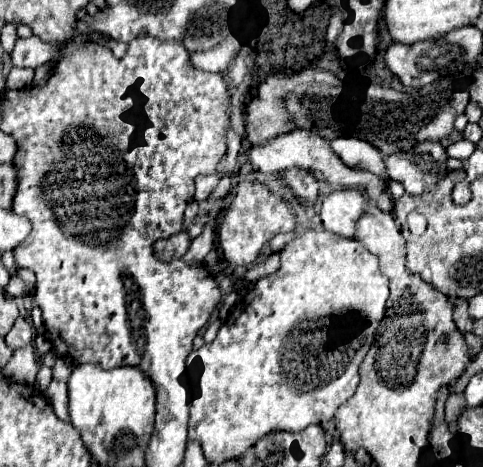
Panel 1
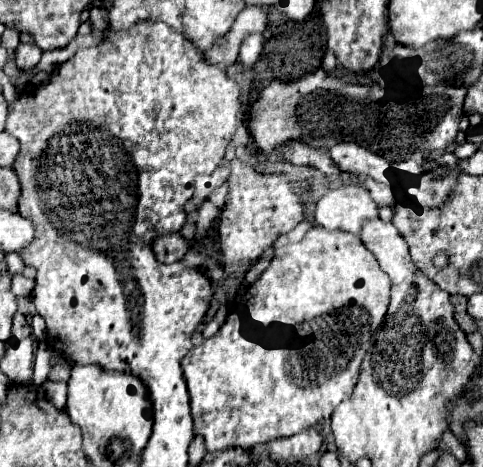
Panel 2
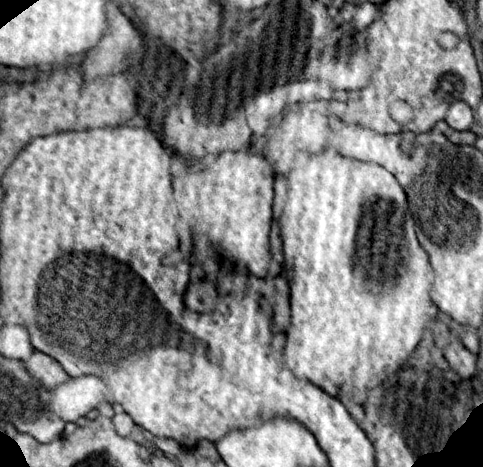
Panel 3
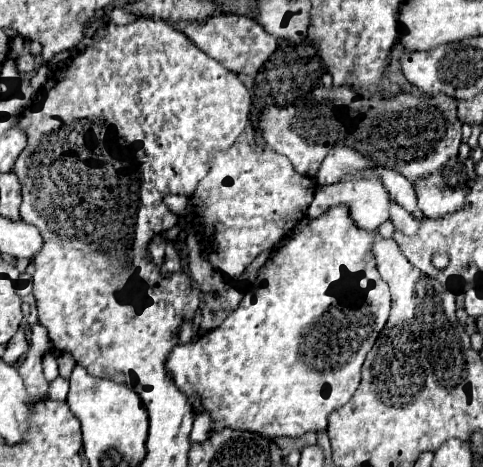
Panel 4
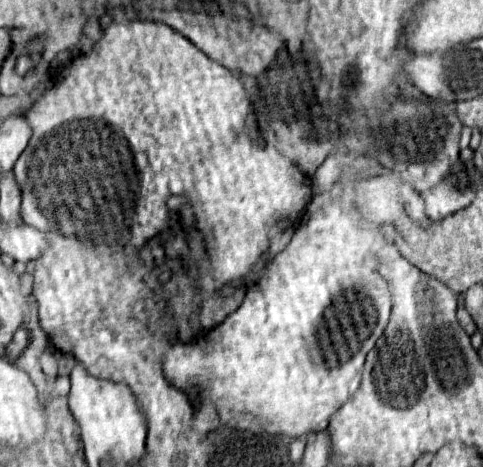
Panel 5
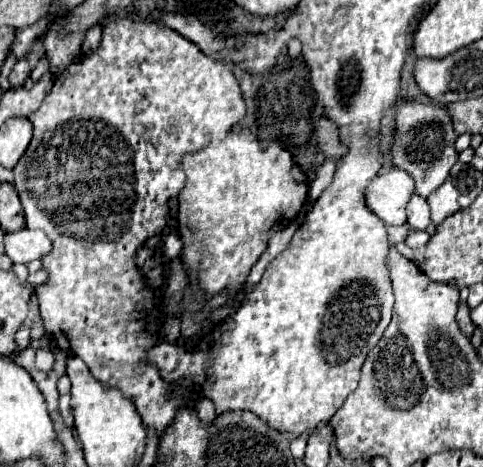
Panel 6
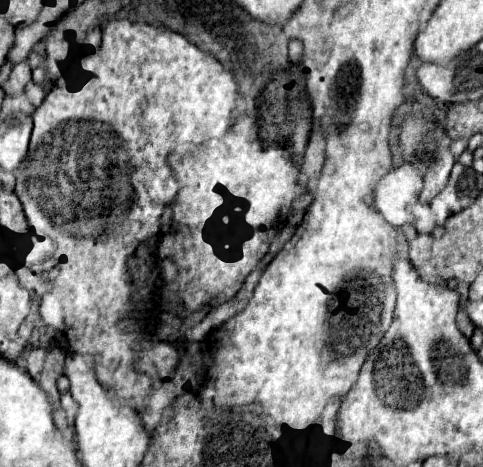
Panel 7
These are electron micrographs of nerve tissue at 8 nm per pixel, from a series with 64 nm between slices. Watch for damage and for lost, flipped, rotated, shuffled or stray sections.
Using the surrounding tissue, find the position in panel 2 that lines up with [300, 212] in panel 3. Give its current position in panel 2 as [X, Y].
[298, 260]

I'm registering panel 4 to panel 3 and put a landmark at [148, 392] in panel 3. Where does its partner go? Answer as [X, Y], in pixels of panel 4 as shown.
[64, 280]

